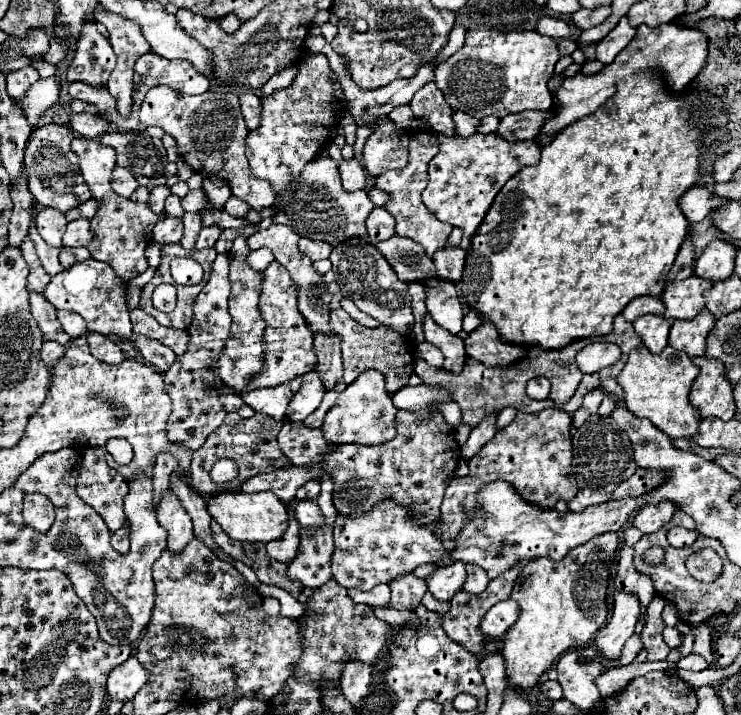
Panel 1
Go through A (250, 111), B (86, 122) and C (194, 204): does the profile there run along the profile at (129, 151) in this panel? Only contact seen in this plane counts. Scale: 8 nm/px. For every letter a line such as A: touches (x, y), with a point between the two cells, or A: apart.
A: apart
B: touches (105, 133)
C: apart

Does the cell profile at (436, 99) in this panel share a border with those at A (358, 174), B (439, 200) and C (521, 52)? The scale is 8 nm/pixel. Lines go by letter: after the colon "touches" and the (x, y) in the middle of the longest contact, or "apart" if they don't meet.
A: apart
B: touches (444, 133)
C: touches (442, 94)

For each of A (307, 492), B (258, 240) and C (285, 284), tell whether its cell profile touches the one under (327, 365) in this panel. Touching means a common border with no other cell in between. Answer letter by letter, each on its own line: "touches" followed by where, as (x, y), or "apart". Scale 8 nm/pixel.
A: apart
B: touches (323, 332)
C: touches (314, 350)

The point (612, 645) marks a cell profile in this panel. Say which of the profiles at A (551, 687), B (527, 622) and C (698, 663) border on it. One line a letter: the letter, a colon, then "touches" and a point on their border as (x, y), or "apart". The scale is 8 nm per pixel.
A: apart
B: touches (601, 627)
C: apart

